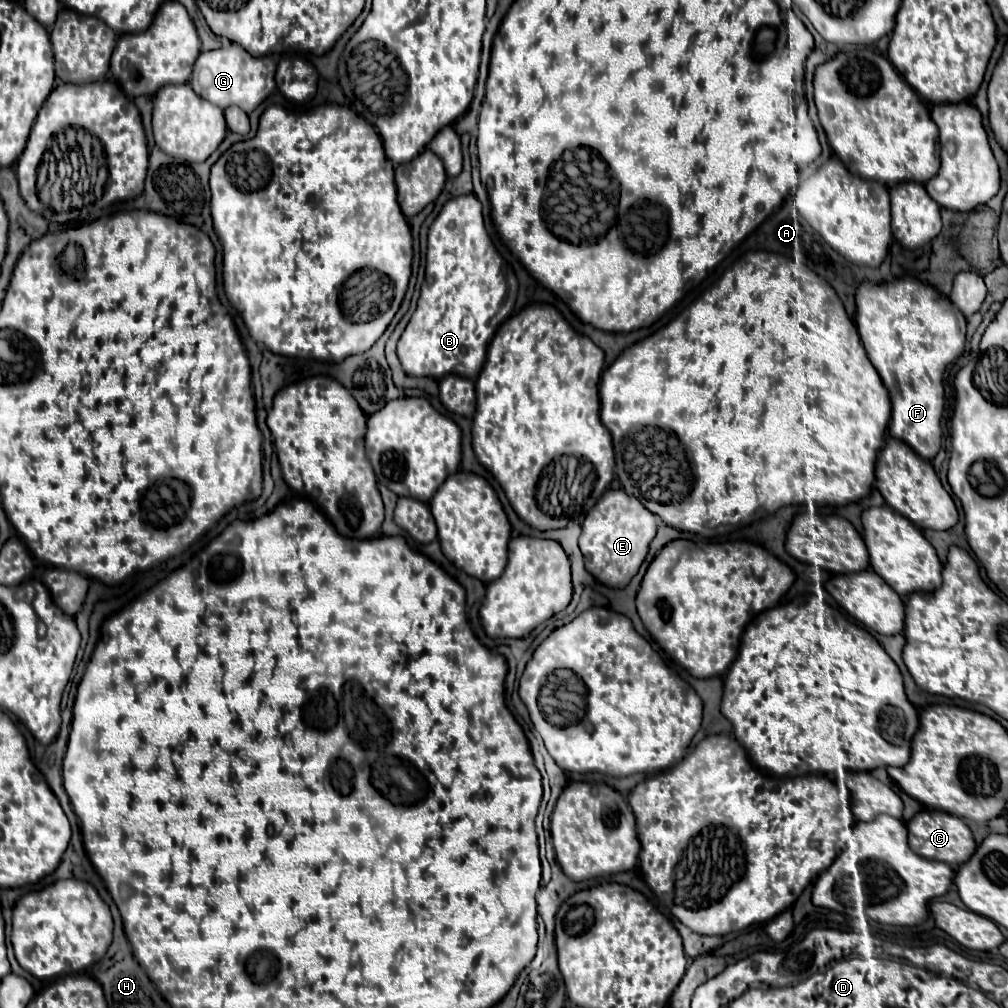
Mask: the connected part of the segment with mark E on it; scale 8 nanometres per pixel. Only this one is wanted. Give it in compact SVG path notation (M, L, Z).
M607 490L583 520L579 548L585 556L587 572L609 588L625 588L645 562L657 526L655 514L651 514L637 498L631 498L625 490Z

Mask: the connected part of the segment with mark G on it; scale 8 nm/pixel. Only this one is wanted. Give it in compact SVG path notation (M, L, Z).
M227 42L219 50L199 54L189 84L195 94L223 110L229 106L239 106L251 114L275 90L275 68L277 64L271 56L253 58L241 46Z

